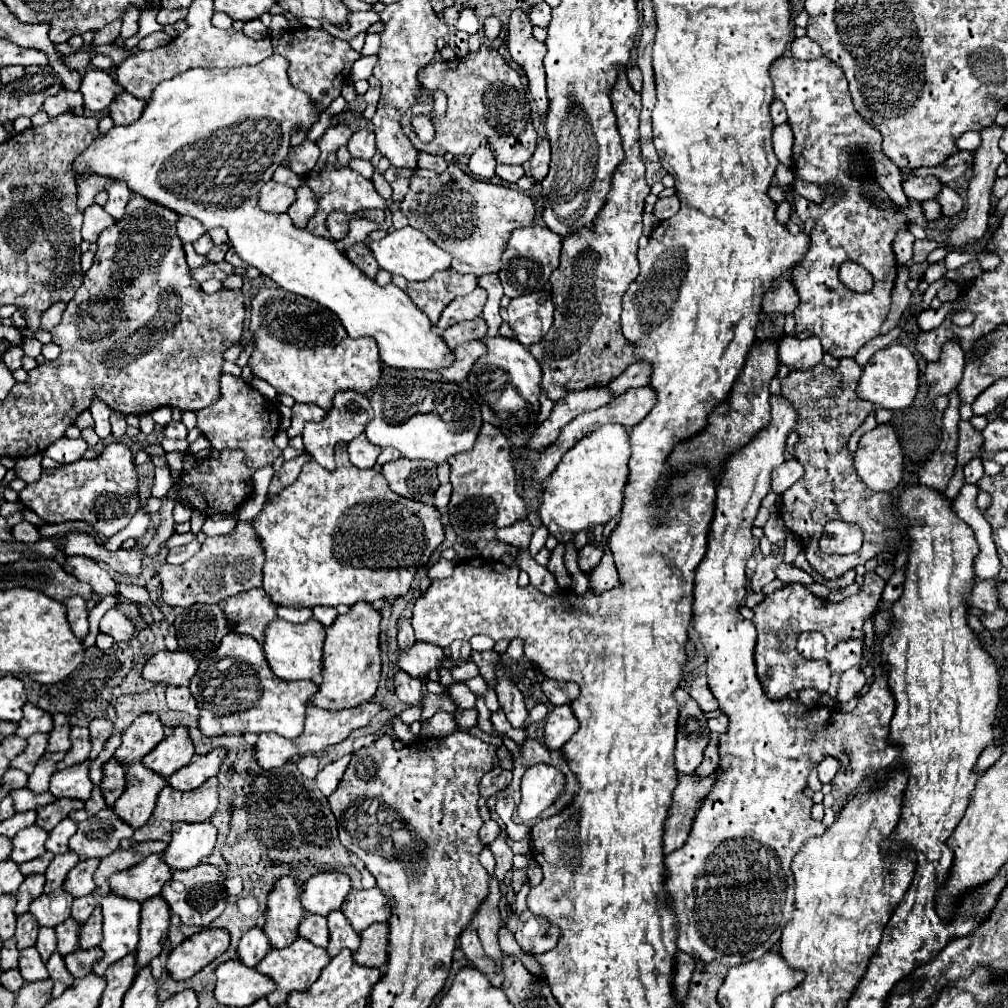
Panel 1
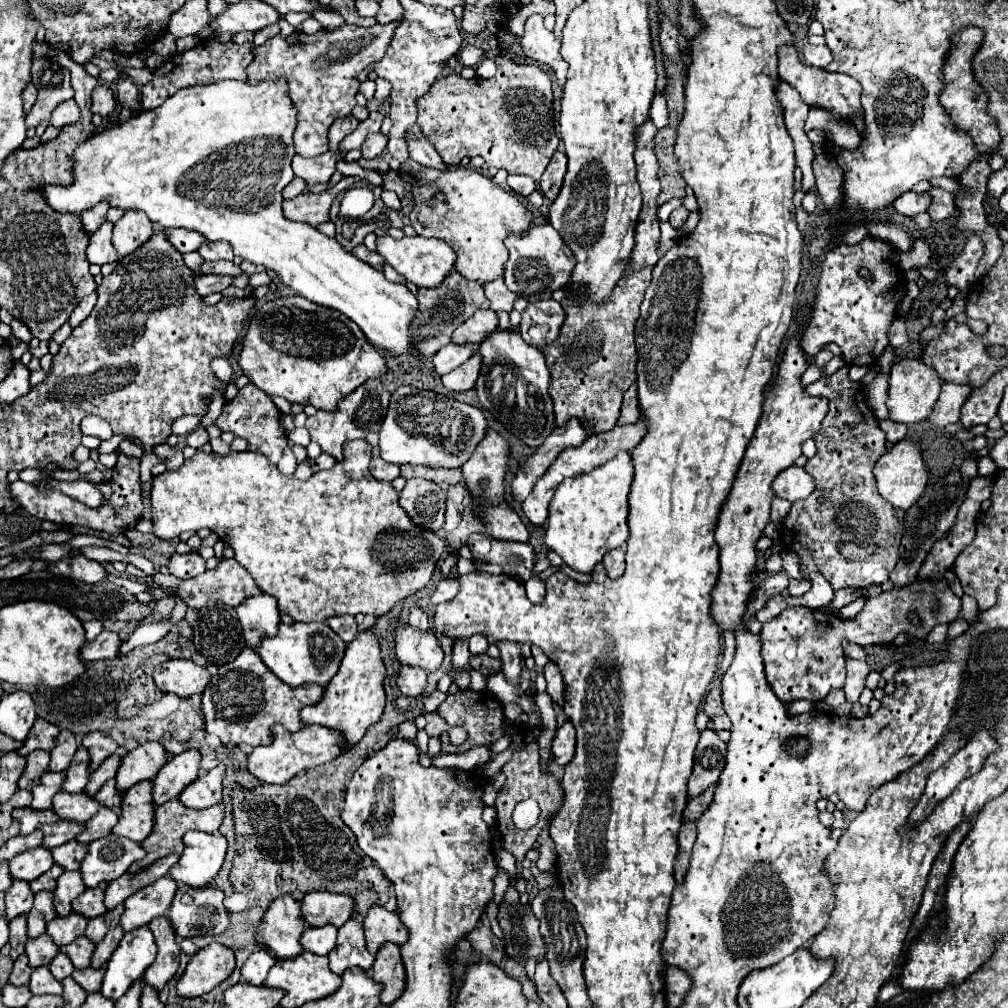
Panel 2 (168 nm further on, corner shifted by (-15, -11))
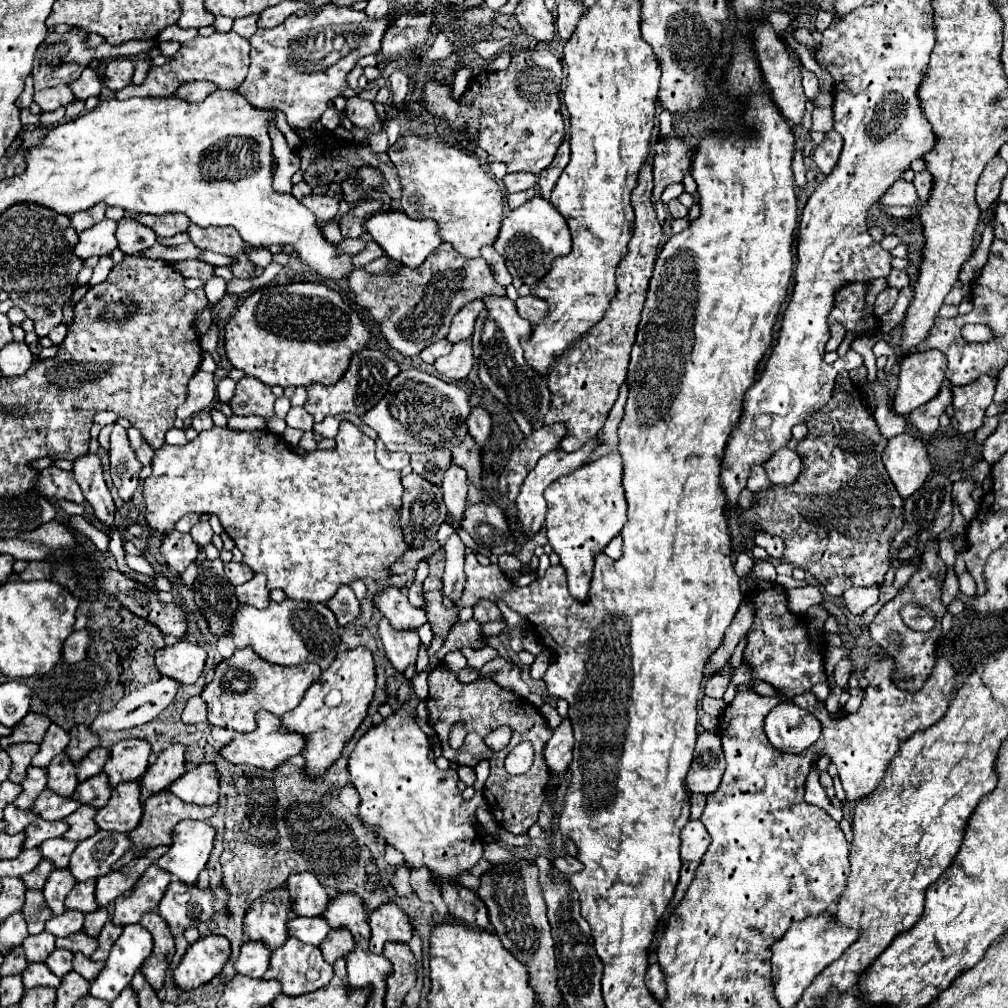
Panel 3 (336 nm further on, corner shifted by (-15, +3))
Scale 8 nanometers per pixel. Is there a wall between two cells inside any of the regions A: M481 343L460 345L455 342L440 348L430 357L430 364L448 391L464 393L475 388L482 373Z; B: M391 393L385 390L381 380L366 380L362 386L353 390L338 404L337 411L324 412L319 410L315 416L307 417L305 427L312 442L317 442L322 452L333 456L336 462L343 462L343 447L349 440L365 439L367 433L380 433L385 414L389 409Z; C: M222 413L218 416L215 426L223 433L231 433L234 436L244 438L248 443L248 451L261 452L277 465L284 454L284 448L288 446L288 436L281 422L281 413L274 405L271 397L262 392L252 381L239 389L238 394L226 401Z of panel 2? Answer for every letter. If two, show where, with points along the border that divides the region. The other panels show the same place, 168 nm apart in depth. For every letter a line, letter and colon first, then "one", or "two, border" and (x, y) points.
A: two, border (478, 353), (474, 353), (441, 377)
B: one
C: one

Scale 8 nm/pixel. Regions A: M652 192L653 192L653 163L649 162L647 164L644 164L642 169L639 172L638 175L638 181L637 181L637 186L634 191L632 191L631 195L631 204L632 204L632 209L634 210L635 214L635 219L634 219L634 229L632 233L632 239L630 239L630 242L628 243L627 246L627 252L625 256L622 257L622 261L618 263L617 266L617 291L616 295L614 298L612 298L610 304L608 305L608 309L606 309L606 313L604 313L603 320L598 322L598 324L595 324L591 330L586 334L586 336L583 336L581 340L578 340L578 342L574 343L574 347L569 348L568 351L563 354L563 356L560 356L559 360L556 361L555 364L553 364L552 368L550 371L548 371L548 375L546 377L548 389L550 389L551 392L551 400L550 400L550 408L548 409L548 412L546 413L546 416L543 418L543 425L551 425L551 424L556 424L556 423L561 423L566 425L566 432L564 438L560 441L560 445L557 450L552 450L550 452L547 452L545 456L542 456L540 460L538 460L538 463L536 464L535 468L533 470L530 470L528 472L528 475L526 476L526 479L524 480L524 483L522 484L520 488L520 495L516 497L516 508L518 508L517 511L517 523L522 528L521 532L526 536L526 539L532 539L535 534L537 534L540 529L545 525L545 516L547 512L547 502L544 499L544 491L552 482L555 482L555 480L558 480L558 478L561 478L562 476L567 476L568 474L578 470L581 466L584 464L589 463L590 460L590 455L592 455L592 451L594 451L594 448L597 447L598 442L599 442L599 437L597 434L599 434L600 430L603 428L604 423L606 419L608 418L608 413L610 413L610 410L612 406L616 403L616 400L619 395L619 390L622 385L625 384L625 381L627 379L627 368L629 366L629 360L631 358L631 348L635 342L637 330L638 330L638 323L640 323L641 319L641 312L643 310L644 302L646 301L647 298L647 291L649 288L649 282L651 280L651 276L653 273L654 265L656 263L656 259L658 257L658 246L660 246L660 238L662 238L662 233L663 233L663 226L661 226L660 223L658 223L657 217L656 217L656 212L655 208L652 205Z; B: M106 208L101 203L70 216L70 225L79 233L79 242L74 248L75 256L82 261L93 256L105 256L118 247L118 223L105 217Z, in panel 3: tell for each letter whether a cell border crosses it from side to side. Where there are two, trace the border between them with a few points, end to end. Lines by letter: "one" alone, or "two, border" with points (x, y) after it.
A: two, border (596, 436), (591, 437), (573, 451), (563, 451), (558, 448)
B: two, border (104, 216), (98, 223), (79, 233)

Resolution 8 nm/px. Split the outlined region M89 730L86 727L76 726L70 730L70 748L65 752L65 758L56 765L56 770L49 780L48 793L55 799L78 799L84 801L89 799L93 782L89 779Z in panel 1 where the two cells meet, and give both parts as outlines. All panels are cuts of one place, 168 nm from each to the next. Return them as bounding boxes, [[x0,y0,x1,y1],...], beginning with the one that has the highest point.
[[56,726,90,770],[48,761,93,799]]

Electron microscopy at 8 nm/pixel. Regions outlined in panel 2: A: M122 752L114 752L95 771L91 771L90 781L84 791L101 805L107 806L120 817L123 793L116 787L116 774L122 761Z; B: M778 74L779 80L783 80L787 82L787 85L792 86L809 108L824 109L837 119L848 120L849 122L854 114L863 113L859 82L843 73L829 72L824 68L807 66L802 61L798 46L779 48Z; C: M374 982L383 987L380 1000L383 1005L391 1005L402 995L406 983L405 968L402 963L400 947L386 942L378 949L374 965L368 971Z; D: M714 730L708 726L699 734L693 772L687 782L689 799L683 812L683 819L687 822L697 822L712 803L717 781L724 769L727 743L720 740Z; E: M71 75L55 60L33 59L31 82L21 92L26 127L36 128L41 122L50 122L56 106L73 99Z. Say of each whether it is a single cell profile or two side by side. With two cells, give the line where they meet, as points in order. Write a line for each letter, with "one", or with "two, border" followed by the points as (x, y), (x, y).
A: two, border (114, 778), (110, 778), (92, 796)
B: one
C: one
D: two, border (716, 784), (709, 785), (702, 792), (689, 797)
E: two, border (31, 81), (36, 89), (36, 98), (26, 113)

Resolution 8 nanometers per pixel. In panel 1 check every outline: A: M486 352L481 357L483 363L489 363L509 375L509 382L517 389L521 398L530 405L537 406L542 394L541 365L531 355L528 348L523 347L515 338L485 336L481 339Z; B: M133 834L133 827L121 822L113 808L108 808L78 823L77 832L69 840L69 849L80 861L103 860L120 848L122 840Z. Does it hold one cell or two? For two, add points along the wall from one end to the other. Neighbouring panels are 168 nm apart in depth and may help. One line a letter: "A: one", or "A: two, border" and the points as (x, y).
A: one
B: one

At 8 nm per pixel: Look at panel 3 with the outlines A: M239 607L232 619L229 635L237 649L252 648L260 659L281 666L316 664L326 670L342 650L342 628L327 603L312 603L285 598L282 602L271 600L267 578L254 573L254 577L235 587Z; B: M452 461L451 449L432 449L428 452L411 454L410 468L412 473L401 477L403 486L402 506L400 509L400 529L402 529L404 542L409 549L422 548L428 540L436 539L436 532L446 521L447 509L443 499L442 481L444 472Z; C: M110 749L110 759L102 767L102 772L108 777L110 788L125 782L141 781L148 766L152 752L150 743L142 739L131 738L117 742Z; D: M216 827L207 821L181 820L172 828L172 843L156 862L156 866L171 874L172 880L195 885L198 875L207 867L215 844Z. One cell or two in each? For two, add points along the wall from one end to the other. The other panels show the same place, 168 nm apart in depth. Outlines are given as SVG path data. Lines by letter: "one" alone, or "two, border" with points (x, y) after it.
A: two, border (270, 599), (267, 606), (262, 608), (256, 608), (248, 604), (239, 604)
B: two, border (412, 472), (418, 473), (431, 483), (440, 486)
C: one
D: one

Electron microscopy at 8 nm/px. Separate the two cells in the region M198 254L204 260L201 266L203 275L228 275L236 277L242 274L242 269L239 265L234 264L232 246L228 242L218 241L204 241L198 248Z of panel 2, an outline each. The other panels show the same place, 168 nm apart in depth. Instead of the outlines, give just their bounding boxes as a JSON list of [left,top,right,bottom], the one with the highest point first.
[[198,241,235,261],[201,259,242,277]]

